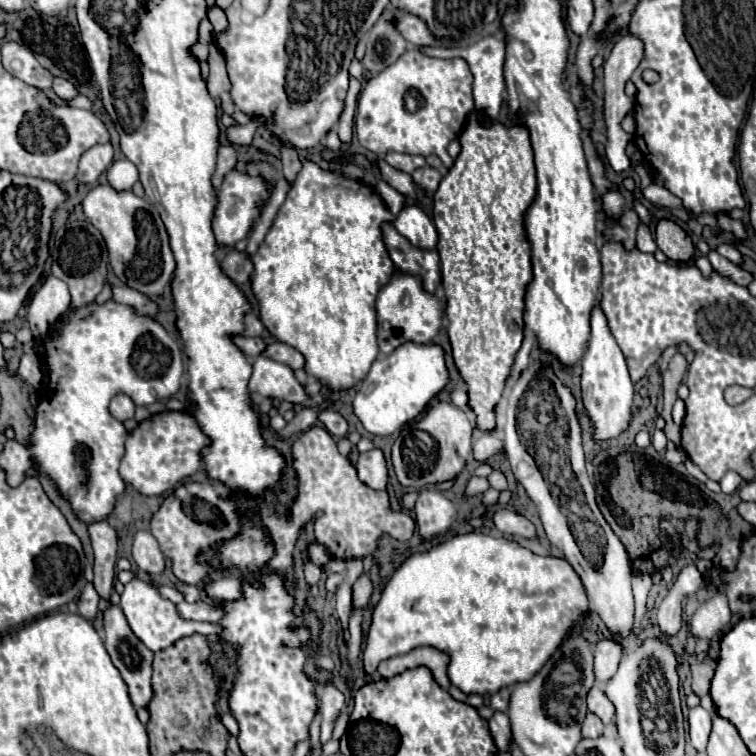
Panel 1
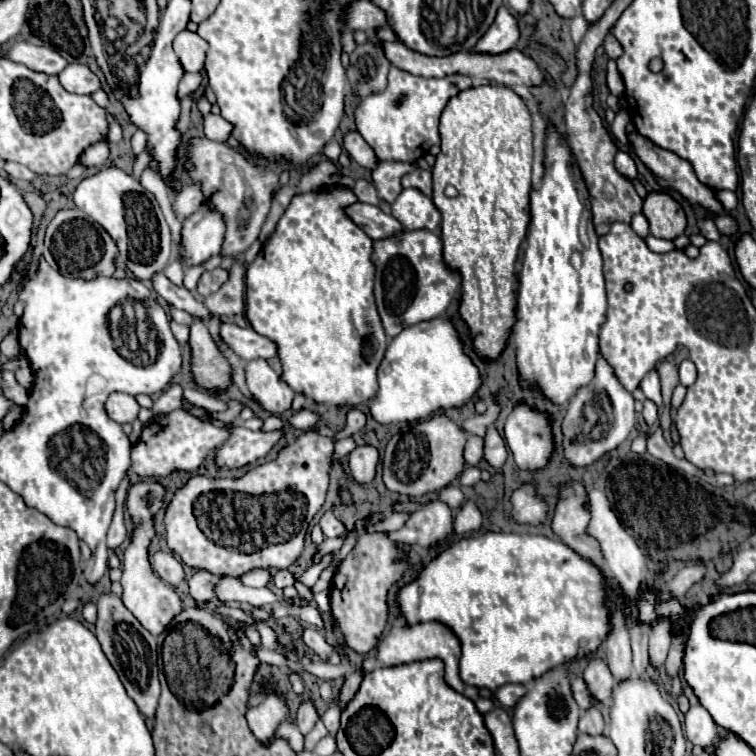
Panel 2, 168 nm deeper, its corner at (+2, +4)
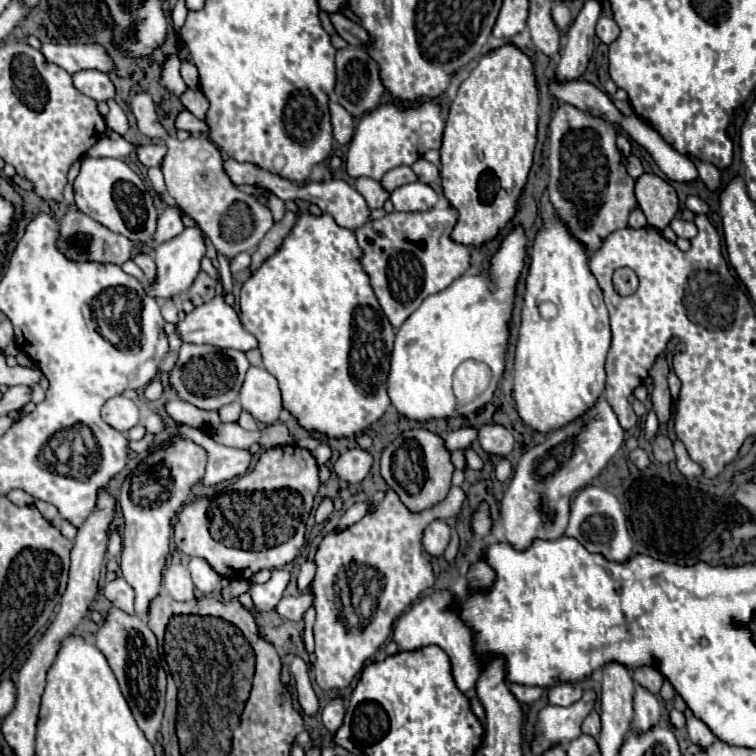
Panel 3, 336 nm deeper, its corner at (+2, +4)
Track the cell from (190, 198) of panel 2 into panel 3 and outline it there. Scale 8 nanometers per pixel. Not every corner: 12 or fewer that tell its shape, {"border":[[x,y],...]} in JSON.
{"border":[[167,207],[157,221],[155,243],[179,235],[185,211]]}

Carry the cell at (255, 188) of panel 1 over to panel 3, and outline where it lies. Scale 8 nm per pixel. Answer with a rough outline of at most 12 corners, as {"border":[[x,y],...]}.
{"border":[[199,225],[155,247],[153,297],[185,293],[207,253]]}

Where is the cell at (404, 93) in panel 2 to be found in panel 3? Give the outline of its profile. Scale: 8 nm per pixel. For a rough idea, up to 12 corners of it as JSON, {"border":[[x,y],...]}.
{"border":[[389,101],[365,113],[347,173],[381,179],[439,149],[443,105]]}

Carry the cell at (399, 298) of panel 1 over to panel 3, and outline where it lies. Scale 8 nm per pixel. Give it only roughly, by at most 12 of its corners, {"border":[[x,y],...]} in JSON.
{"border":[[453,207],[387,213],[355,231],[399,329],[469,269]]}

